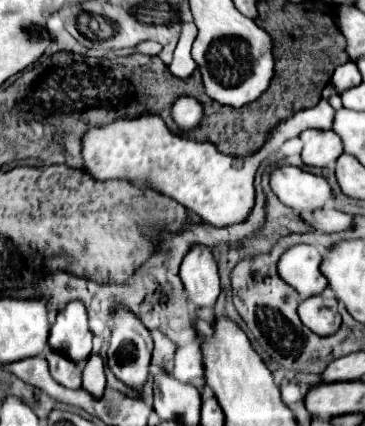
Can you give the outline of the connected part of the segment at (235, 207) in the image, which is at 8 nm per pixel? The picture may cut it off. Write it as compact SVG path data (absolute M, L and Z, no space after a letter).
M328 86L322 96L324 98L316 106L296 112L292 118L288 118L288 122L280 122L280 126L276 126L276 134L272 134L272 142L248 158L228 158L210 142L184 140L172 134L156 114L92 128L82 138L84 170L88 170L88 174L92 174L96 180L126 180L132 184L150 186L152 190L158 190L160 194L174 198L188 210L200 214L216 228L234 226L244 222L254 208L254 178L266 156L274 154L286 140L296 138L306 128L332 129L336 110L326 100L332 96L332 88Z

